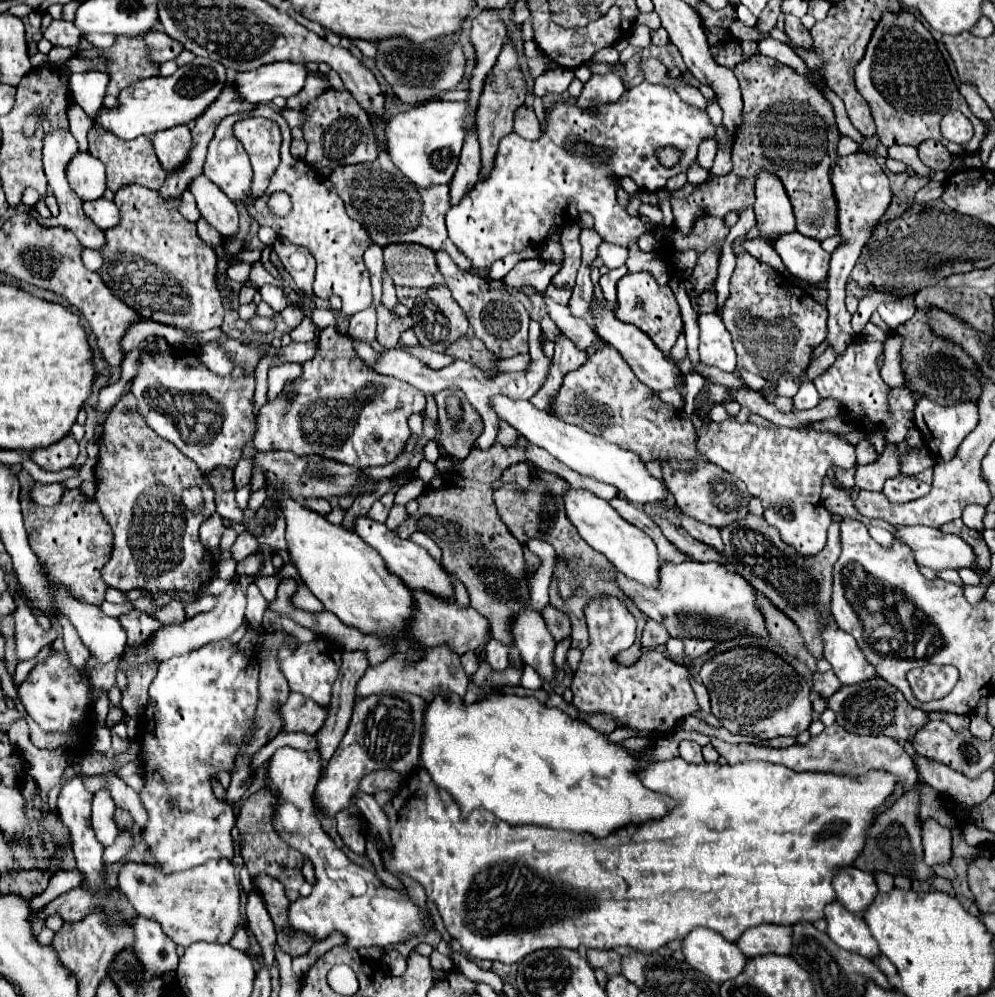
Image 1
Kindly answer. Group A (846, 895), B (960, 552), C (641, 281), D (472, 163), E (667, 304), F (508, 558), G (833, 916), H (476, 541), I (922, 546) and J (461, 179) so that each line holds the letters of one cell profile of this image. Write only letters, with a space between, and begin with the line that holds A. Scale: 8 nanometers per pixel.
A
B I
C E
D J
F H
G

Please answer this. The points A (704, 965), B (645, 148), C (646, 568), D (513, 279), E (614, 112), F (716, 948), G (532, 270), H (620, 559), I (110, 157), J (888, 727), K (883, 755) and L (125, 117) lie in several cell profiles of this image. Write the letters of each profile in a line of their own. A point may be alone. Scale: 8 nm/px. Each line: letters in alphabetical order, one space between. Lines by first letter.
A F
B E
C H
D G
I
J
K
L

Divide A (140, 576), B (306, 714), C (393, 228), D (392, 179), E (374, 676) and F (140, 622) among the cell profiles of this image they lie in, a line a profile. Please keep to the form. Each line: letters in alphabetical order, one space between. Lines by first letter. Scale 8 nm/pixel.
A
B
C D
E
F

